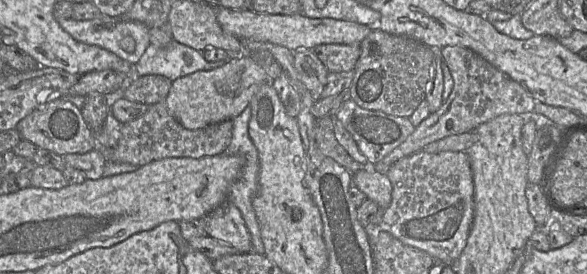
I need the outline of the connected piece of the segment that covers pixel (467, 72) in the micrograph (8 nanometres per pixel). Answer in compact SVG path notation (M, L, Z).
M445 46L441 48L453 78L453 89L448 99L438 111L423 120L413 133L391 153L379 162L370 165L372 170L385 173L398 160L422 151L423 147L445 137L474 131L479 125L503 114L530 114L534 112L536 101L525 89L509 76L495 68L472 50L462 46Z

